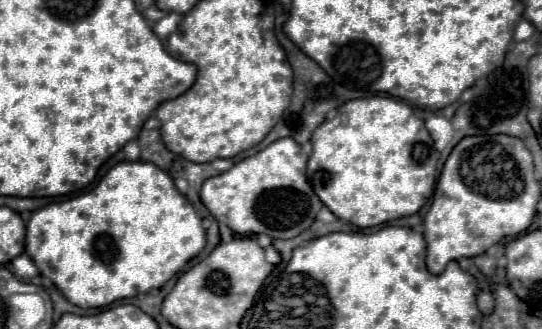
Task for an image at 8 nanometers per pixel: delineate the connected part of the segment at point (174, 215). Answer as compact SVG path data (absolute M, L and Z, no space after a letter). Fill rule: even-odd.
M145 161L117 163L91 191L35 211L27 223L25 239L25 253L33 259L39 273L51 279L73 305L83 309L101 309L119 299L159 289L197 257L203 247L205 229L191 201L177 191L165 171Z

